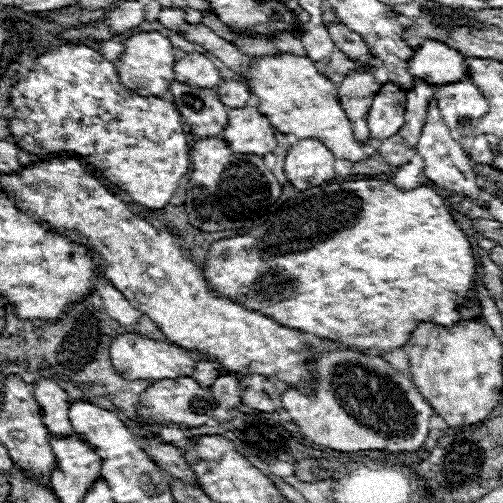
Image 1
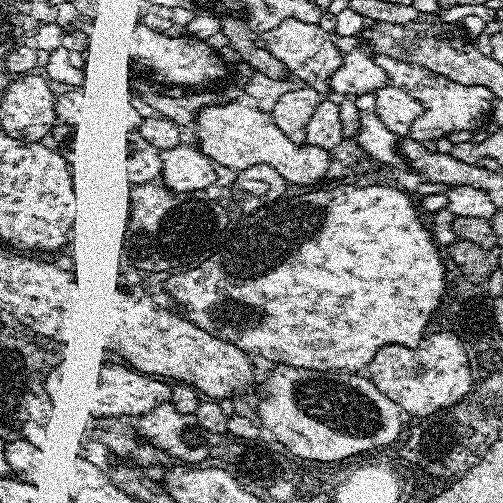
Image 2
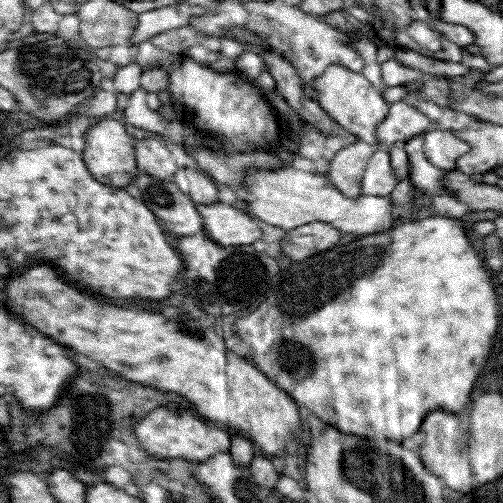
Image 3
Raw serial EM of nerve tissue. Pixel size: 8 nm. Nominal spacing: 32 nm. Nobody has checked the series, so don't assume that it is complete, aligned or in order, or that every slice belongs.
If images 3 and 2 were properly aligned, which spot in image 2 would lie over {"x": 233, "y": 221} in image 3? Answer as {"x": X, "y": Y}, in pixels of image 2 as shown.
{"x": 189, "y": 163}

